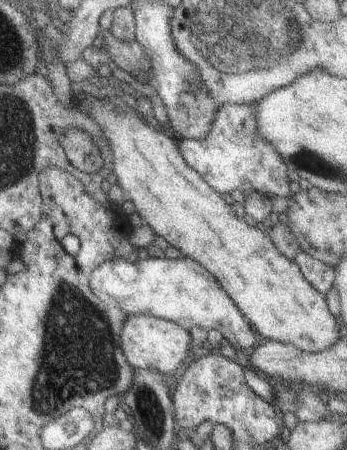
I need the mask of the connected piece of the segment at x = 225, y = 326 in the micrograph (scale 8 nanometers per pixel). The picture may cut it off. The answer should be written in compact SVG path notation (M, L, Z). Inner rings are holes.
M148 257L136 262L114 259L95 267L88 280L90 289L104 304L120 308L128 317L148 314L175 322L188 331L195 327L206 331L217 329L227 343L244 350L257 344L258 333L232 298L224 292L224 288L219 288L216 278L206 268L190 257Z

